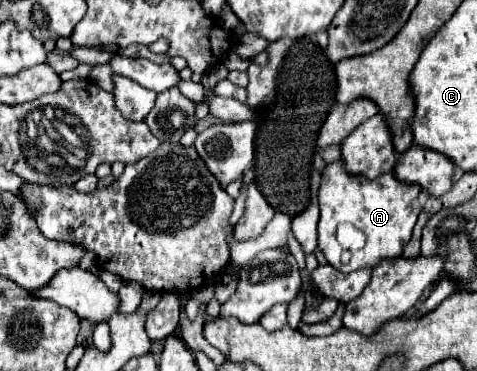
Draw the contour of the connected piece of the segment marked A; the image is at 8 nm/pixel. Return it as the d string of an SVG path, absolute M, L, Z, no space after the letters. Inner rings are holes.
M341 159L327 163L317 193L321 209L319 249L325 259L341 273L351 273L363 267L375 267L381 259L399 257L411 239L421 211L413 209L419 191L419 185L403 183L393 173L369 179L349 173Z

